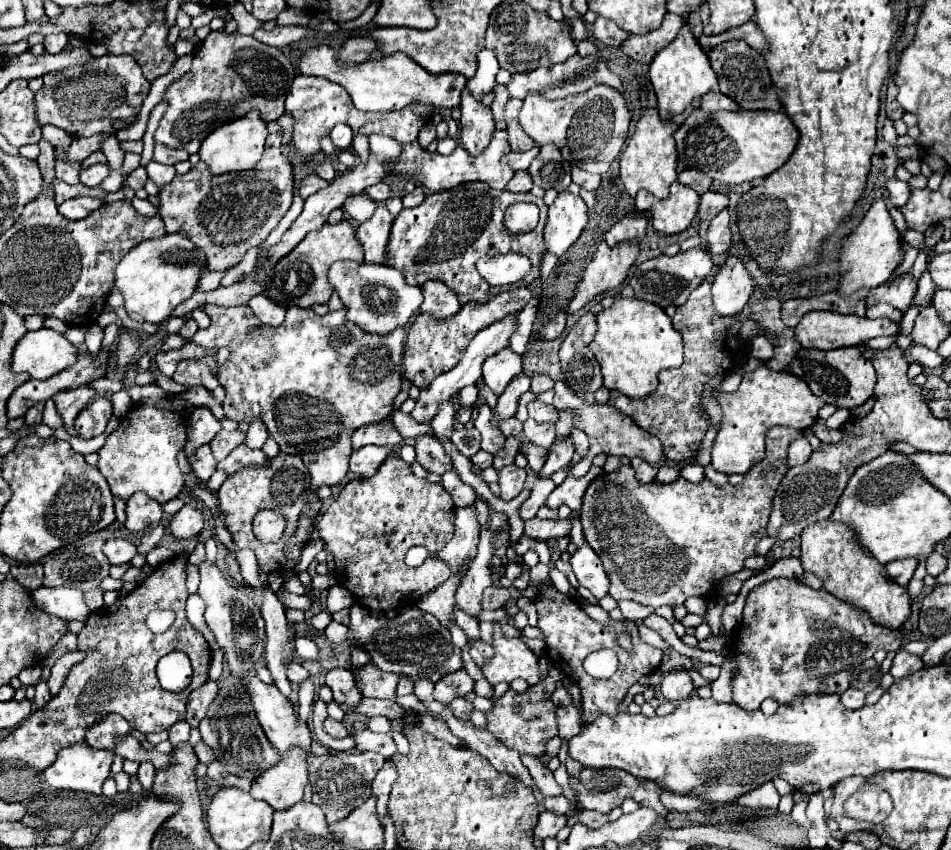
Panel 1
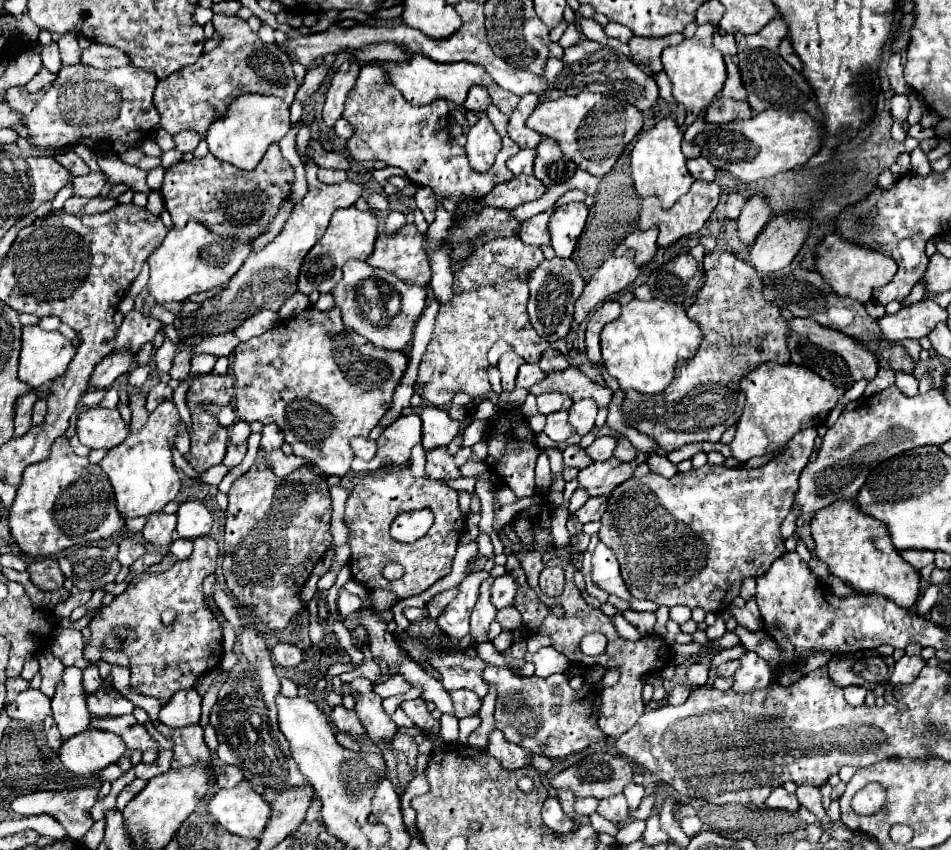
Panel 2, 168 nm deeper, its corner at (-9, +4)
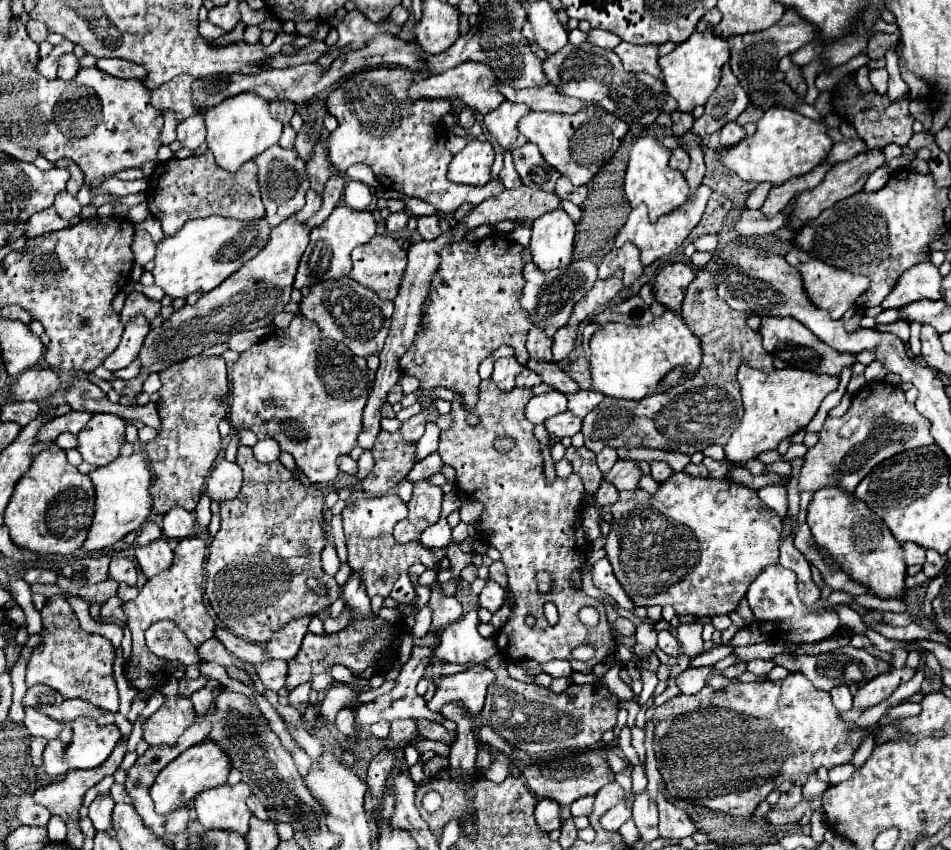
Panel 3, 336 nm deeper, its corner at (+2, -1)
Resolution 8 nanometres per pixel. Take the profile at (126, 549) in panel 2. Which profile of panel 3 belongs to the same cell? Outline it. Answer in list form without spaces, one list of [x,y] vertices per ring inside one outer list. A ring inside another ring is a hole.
[[[121,555],[111,557],[111,563],[109,563],[109,579],[115,579],[117,583],[123,581],[127,585],[135,585],[137,583],[135,563],[129,557],[121,557]]]

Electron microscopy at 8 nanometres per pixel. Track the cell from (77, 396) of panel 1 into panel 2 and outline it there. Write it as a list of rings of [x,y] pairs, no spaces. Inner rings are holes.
[[[112,352],[110,356],[106,356],[94,368],[94,374],[92,374],[92,380],[90,380],[90,388],[88,390],[110,388],[120,374],[124,374],[124,372],[130,370],[132,360],[134,360],[134,356],[128,356],[128,352]]]

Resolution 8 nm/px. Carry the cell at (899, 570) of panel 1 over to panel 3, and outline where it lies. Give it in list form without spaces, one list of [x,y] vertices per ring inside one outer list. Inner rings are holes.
[[[905,543],[901,545],[903,551],[905,551],[905,563],[907,565],[923,565],[925,563],[925,549],[921,549],[919,545],[913,545],[913,543]]]

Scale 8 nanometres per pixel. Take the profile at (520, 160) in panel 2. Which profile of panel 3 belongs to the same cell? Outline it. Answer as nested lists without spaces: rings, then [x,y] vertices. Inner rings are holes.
[[[505,153],[505,165],[503,165],[501,173],[499,173],[499,179],[503,181],[503,185],[505,185],[507,189],[521,187],[521,179],[519,179],[515,167],[513,167],[513,155],[511,155],[511,153]]]

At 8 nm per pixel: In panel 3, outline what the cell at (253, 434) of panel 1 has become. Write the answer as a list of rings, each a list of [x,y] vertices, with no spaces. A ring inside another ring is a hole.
[[[265,437],[265,439],[257,441],[257,445],[253,447],[253,451],[255,451],[255,459],[257,459],[259,463],[277,461],[277,459],[279,459],[279,453],[281,453],[277,441],[271,439],[271,437]]]

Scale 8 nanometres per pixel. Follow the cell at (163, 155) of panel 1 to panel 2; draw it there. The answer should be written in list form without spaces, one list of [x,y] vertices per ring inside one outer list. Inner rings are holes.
[[[178,132],[174,136],[176,150],[180,150],[180,152],[194,152],[194,148],[198,146],[200,140],[202,140],[202,136],[198,132]]]

